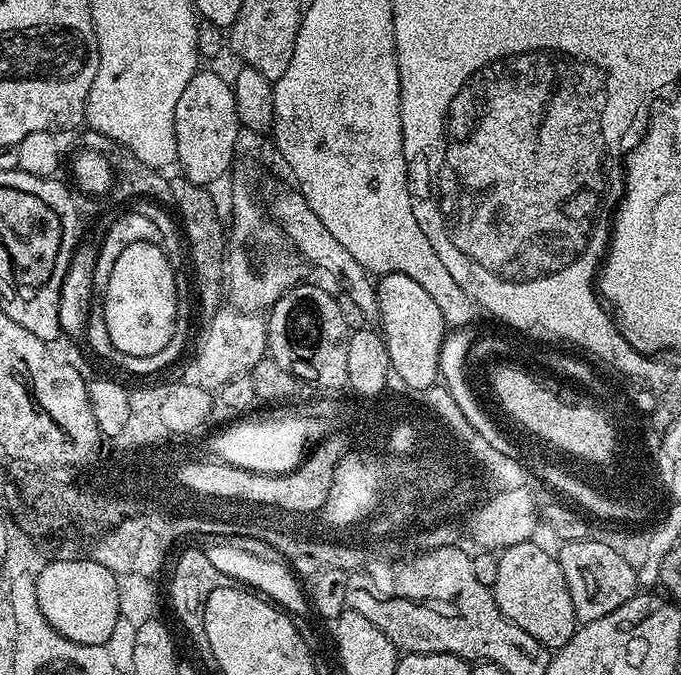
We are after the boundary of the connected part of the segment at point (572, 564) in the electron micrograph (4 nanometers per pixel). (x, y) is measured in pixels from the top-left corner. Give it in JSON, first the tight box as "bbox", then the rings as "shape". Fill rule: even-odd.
{"bbox":[558,538,638,624],"shape":[[[592,538],[565,539],[560,545],[558,559],[566,578],[566,586],[570,590],[570,602],[574,602],[574,614],[580,624],[606,618],[606,614],[618,610],[618,606],[630,602],[630,598],[638,594],[634,569],[626,562],[619,547],[611,548],[610,545]]]}

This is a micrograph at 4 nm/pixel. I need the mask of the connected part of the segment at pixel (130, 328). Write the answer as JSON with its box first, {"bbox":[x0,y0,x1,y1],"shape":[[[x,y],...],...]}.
{"bbox":[104,240,177,355],"shape":[[[139,240],[118,254],[104,295],[104,312],[110,342],[122,354],[152,355],[170,342],[177,318],[176,276],[177,269],[170,266],[159,243]]]}

